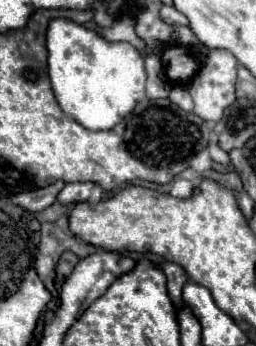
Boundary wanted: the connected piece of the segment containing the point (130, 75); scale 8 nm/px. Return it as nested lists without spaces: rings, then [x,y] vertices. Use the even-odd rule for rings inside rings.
[[[52,19],[46,33],[48,77],[60,109],[92,131],[116,127],[138,101],[146,99],[144,59],[130,43],[108,43],[96,31],[68,19]]]

